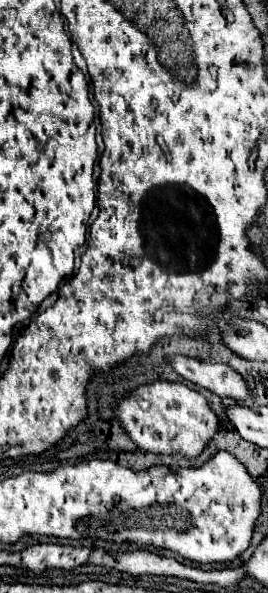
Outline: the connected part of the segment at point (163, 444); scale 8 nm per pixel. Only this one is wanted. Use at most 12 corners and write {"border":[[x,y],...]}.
{"border":[[156,380],[112,404],[144,452],[196,458],[218,430],[206,398]]}

